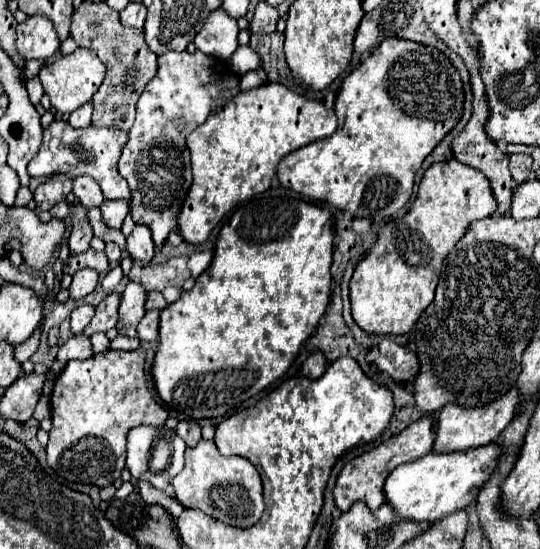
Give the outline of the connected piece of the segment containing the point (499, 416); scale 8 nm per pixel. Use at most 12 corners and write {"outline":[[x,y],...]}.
{"outline":[[515,387],[485,407],[445,405],[433,453],[485,447],[511,423]]}

